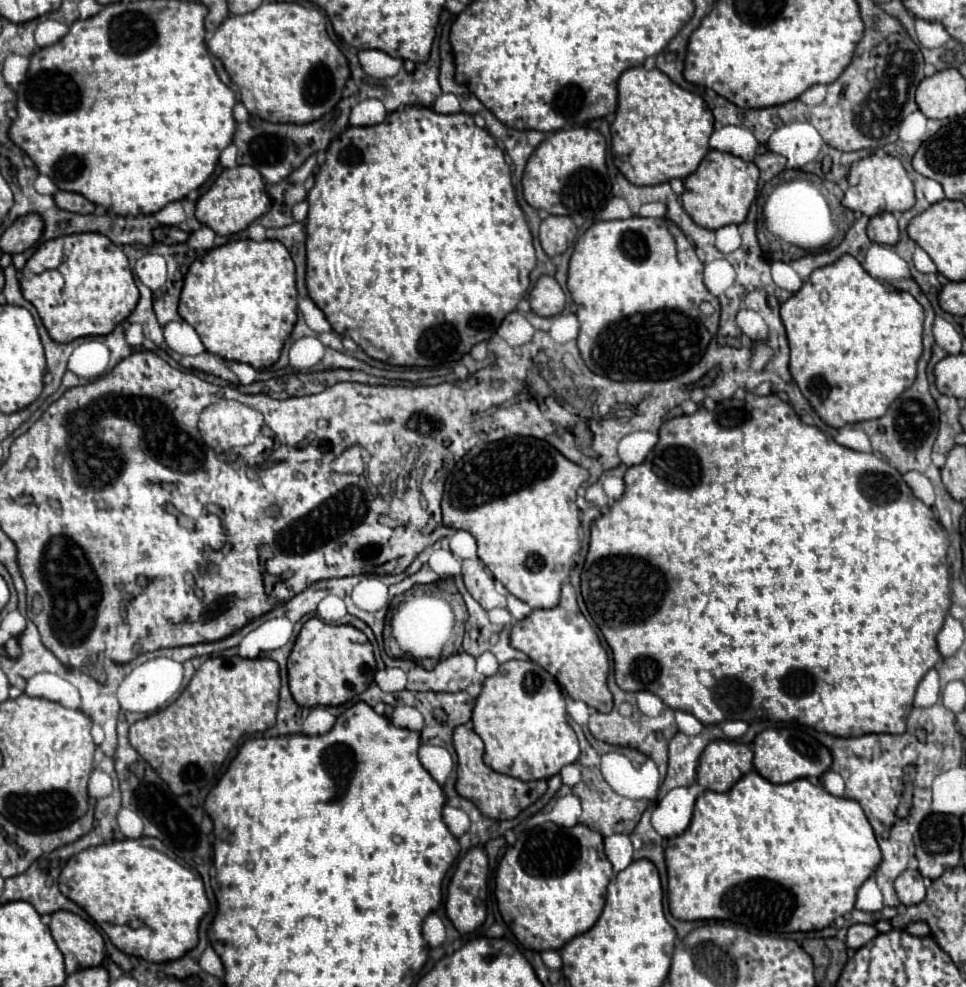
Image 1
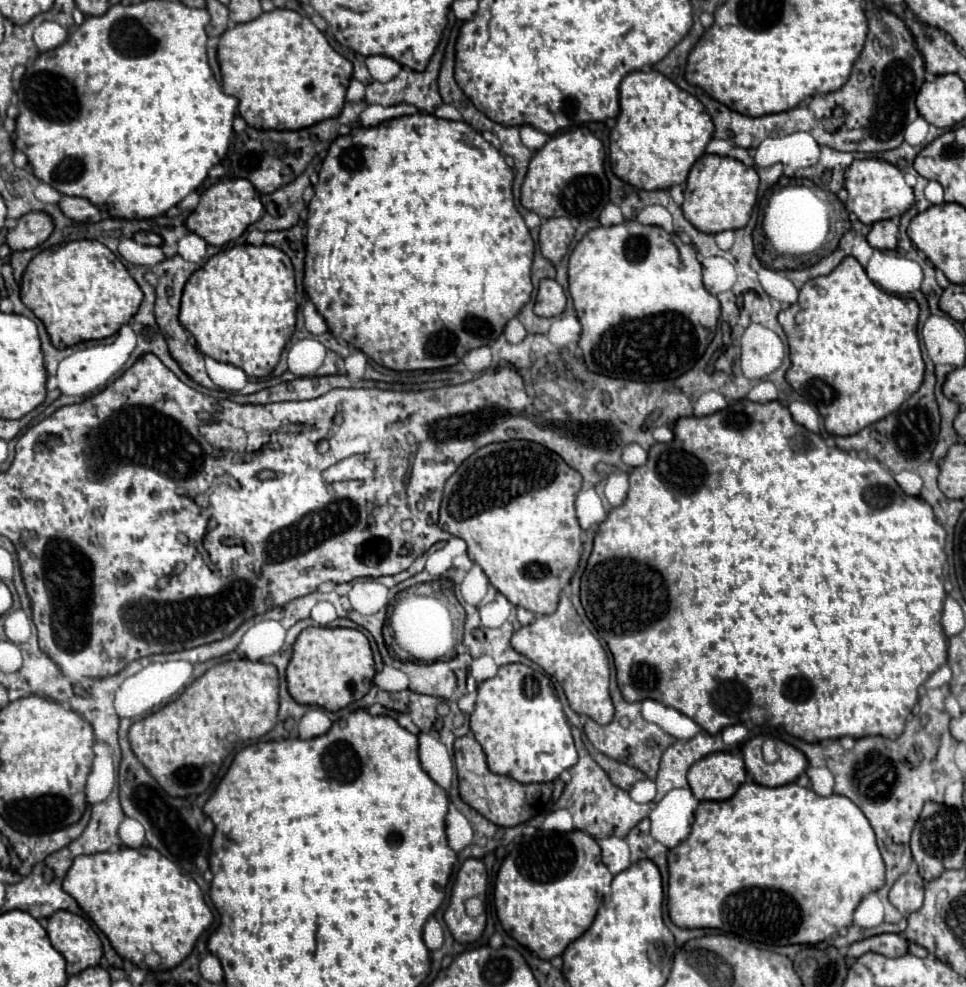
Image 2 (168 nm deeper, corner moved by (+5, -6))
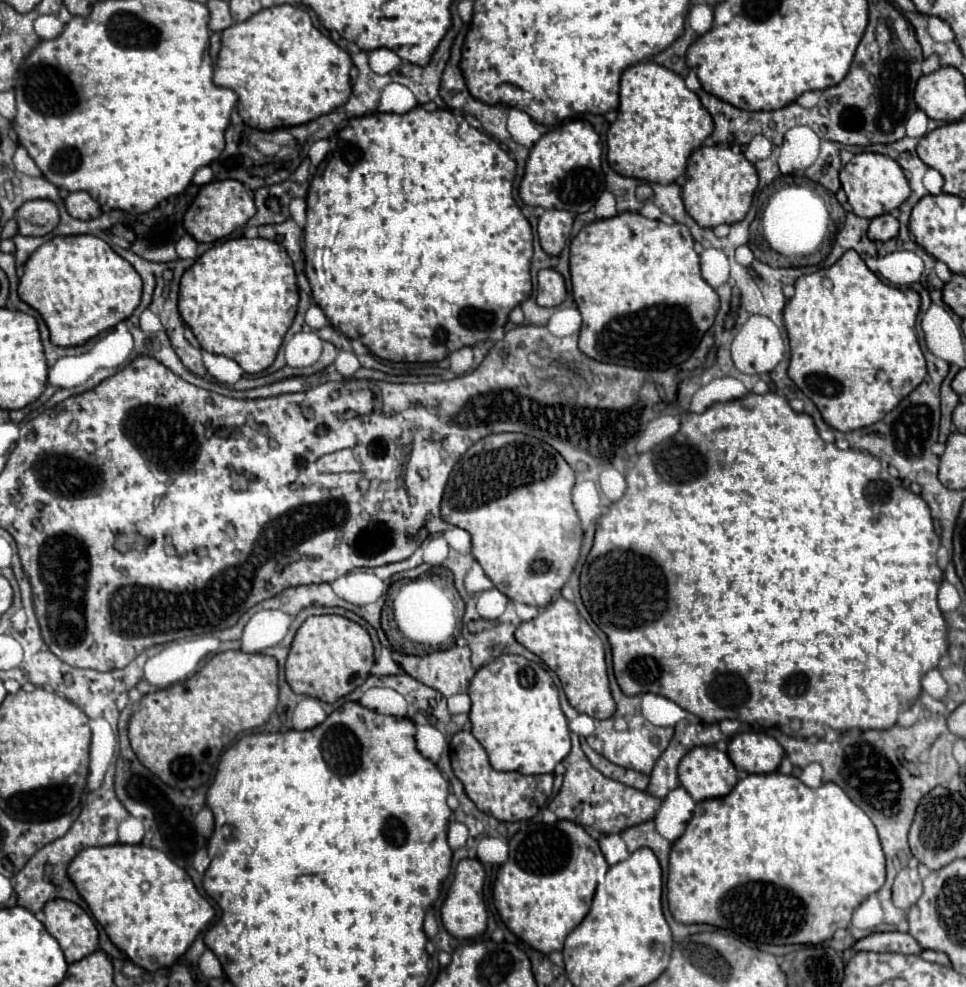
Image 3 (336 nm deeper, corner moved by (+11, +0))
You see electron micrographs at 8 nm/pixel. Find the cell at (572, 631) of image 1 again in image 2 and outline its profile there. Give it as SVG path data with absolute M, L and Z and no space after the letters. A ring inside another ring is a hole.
M561 594L559 608L549 616L537 616L533 624L523 626L511 638L511 646L539 664L549 676L557 678L563 686L569 706L577 714L585 714L599 724L609 724L613 720L615 708L609 696L609 660L601 642L591 634L591 630L581 622L571 600Z

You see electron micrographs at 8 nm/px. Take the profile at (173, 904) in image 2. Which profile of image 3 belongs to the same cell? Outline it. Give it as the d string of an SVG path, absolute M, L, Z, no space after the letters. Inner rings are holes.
M143 844L85 848L67 870L109 940L145 970L171 966L213 920L213 906L197 892L189 874L161 850Z

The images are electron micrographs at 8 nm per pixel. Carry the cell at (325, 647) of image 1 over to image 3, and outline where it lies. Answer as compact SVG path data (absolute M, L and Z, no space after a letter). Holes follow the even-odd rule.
M309 616L297 630L287 662L287 684L297 694L307 694L333 704L361 686L373 666L373 644L363 626L343 616Z

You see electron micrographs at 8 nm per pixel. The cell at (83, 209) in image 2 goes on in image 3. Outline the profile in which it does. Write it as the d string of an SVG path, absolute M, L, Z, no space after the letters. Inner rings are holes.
M71 192L65 198L65 208L73 218L91 220L101 214L101 206L87 192Z

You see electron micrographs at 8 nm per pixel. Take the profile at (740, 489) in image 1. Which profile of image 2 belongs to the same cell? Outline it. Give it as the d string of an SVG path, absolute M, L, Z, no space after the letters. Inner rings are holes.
M737 400L735 404L729 404L725 410L719 410L711 416L687 416L687 418L679 418L675 422L675 438L669 444L653 444L649 450L649 460L643 466L637 466L629 472L629 496L627 502L621 504L619 508L613 508L607 516L605 522L601 522L597 536L595 536L595 546L591 552L591 558L587 562L585 574L581 578L581 604L587 612L587 618L593 622L593 626L597 628L599 636L607 642L613 660L615 660L615 670L617 670L617 684L619 690L623 692L623 698L627 702L639 702L645 698L657 700L665 706L677 708L679 712L683 712L685 716L689 716L691 720L695 720L705 732L717 734L721 732L725 726L731 724L749 724L751 722L751 708L763 708L769 714L769 724L775 728L783 728L787 734L797 736L805 742L821 742L821 740L829 740L829 738L843 738L843 736L851 736L851 738L863 738L863 736L885 736L885 738L897 738L907 722L907 716L911 714L913 706L919 700L919 686L937 670L947 662L947 636L943 632L941 626L941 614L943 614L943 602L947 598L945 588L943 588L943 566L945 566L945 528L937 522L933 508L919 496L909 496L905 494L899 484L895 482L895 478L889 474L887 468L883 468L875 458L869 456L857 456L857 454L849 454L843 452L839 448L829 448L825 444L825 440L813 432L809 432L807 428L803 428L801 424L797 424L791 418L791 412L785 404L773 400L773 402L751 402L751 400Z

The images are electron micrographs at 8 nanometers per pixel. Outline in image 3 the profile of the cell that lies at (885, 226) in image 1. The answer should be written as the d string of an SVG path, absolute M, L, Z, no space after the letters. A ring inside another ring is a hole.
M881 214L881 216L873 218L869 224L869 230L867 230L869 240L873 240L873 242L887 242L887 240L895 238L897 232L899 232L899 222L891 214Z

